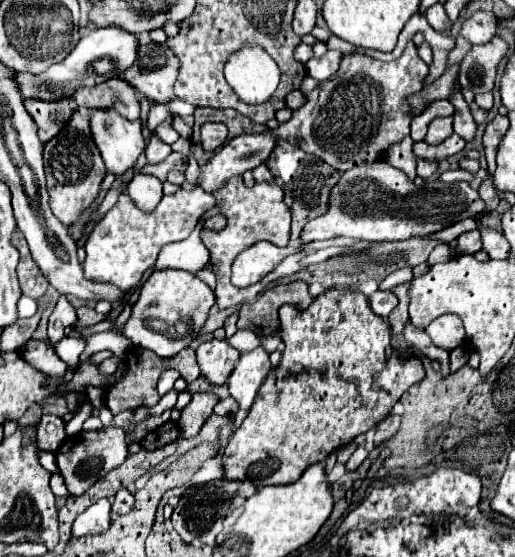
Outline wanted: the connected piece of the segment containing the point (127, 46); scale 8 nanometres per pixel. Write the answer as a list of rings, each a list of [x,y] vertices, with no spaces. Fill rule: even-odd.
[[[103,27],[103,29],[91,29],[91,33],[83,35],[81,41],[77,43],[77,47],[67,55],[65,61],[53,65],[45,75],[29,75],[29,73],[17,73],[17,85],[21,87],[23,97],[37,97],[37,99],[45,99],[45,101],[59,101],[63,97],[71,97],[71,93],[77,87],[83,85],[97,85],[101,81],[105,81],[105,75],[97,75],[95,71],[91,71],[93,61],[109,57],[111,61],[115,61],[117,71],[123,73],[125,69],[129,69],[135,59],[137,59],[137,51],[139,51],[139,39],[137,35],[121,29],[121,27]]]

